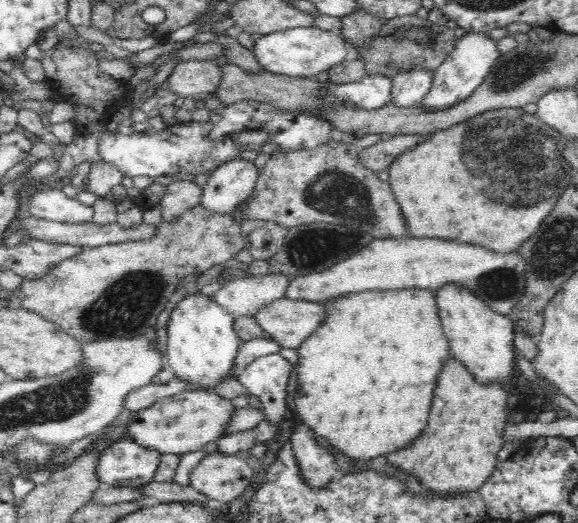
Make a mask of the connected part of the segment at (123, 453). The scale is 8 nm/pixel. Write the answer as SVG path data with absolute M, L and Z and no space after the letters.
M128 432L116 444L106 447L99 457L96 475L103 487L132 487L150 482L161 454L137 444Z

